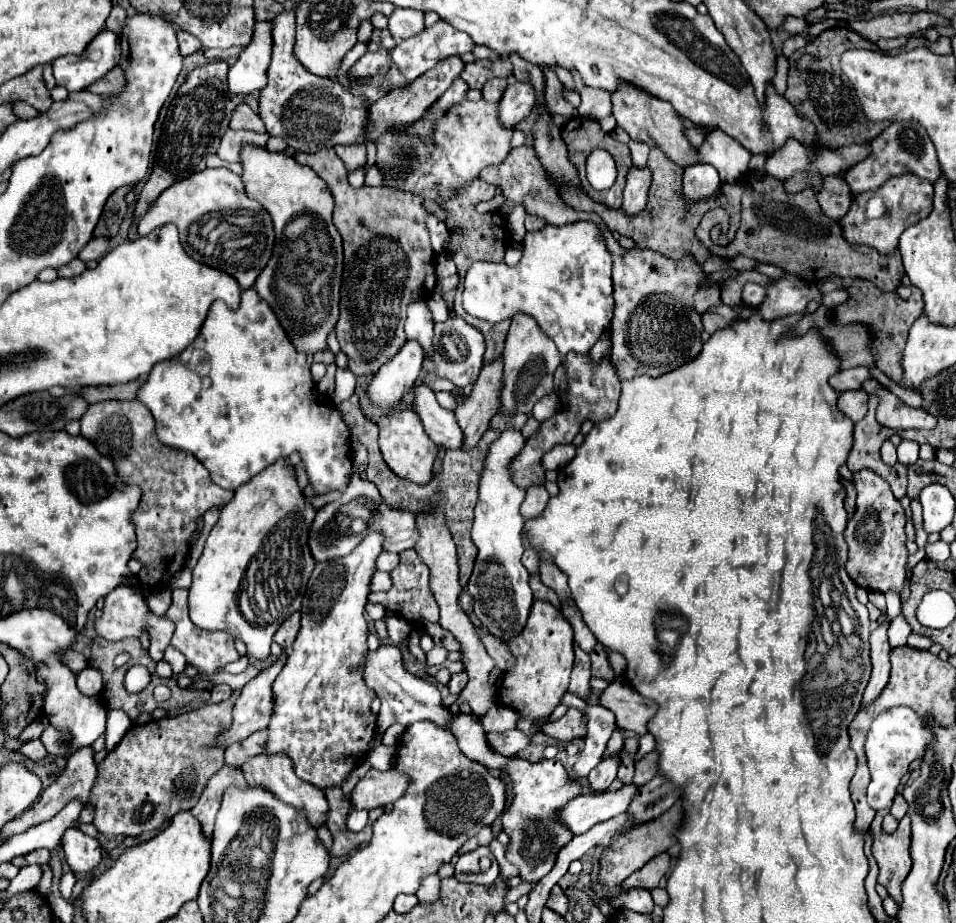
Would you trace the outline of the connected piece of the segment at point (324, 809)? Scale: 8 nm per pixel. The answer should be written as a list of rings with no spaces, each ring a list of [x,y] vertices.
[[[278,753],[276,757],[264,757],[264,755],[252,757],[252,761],[248,761],[248,765],[244,767],[244,779],[246,779],[248,787],[264,787],[266,791],[270,791],[280,801],[292,805],[302,817],[308,819],[308,823],[312,827],[318,829],[320,825],[326,823],[326,819],[328,819],[328,801],[326,801],[324,793],[320,789],[316,789],[314,785],[308,785],[308,783],[300,781],[296,777],[294,769],[292,769],[292,763],[282,753]]]

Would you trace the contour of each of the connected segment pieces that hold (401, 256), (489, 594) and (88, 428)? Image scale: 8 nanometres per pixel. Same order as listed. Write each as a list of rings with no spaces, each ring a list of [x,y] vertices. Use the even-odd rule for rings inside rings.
[[[320,149],[316,153],[296,153],[294,159],[300,165],[314,169],[328,185],[334,201],[334,225],[344,243],[344,275],[340,289],[340,319],[336,323],[336,335],[342,351],[348,357],[348,369],[354,375],[374,375],[390,357],[402,349],[404,335],[404,309],[416,299],[426,299],[436,287],[434,251],[430,247],[430,235],[426,231],[424,197],[412,193],[400,193],[384,187],[354,189],[344,173],[342,161],[334,149]]]
[[[512,427],[500,431],[500,437],[492,441],[480,475],[478,503],[474,507],[474,527],[470,533],[472,543],[478,547],[478,555],[466,589],[474,599],[472,605],[474,615],[480,617],[488,633],[492,633],[502,641],[510,641],[524,629],[526,619],[530,615],[530,607],[534,603],[532,589],[528,585],[530,573],[520,561],[524,553],[522,535],[520,535],[524,525],[524,519],[520,515],[524,489],[512,481],[512,469],[510,469],[510,463],[522,451],[524,441],[526,439],[522,437],[522,433]]]
[[[102,401],[90,405],[82,417],[82,435],[90,439],[96,447],[100,447],[100,453],[108,455],[114,461],[122,481],[132,481],[142,489],[140,507],[132,515],[138,539],[138,549],[134,551],[134,559],[144,563],[142,571],[138,573],[138,581],[150,593],[166,587],[170,577],[178,573],[186,563],[190,551],[190,537],[196,529],[196,519],[202,517],[212,507],[224,507],[234,497],[234,491],[220,489],[216,483],[212,483],[208,471],[204,469],[204,465],[200,465],[200,461],[192,453],[162,445],[154,431],[154,417],[144,405],[140,405],[140,401]]]

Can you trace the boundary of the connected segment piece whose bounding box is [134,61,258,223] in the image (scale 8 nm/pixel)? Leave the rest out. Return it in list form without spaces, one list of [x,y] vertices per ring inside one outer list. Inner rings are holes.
[[[212,61],[208,65],[196,67],[186,75],[186,81],[180,85],[176,97],[172,99],[162,135],[156,147],[156,159],[154,159],[154,169],[138,197],[136,211],[134,211],[134,223],[140,221],[140,217],[146,213],[148,205],[172,183],[206,169],[206,155],[216,153],[220,145],[220,137],[228,129],[230,123],[230,113],[238,103],[248,103],[250,107],[256,107],[256,95],[234,95],[228,89],[226,83],[226,73],[228,73],[228,63],[226,61]]]

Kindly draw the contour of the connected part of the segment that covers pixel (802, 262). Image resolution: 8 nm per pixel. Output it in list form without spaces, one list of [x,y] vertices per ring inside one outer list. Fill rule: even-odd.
[[[752,175],[744,181],[744,187],[746,189],[742,195],[740,229],[736,231],[732,243],[728,243],[726,247],[716,245],[716,255],[746,255],[762,263],[776,263],[782,269],[788,269],[788,273],[794,273],[808,283],[818,283],[818,279],[838,275],[850,279],[868,279],[882,291],[896,291],[896,287],[900,285],[900,279],[904,275],[900,253],[894,251],[890,255],[880,255],[872,247],[848,245],[848,241],[844,241],[840,233],[838,221],[828,221],[828,217],[820,213],[820,205],[812,189],[804,189],[800,193],[786,193],[780,179],[766,177],[760,181]]]

